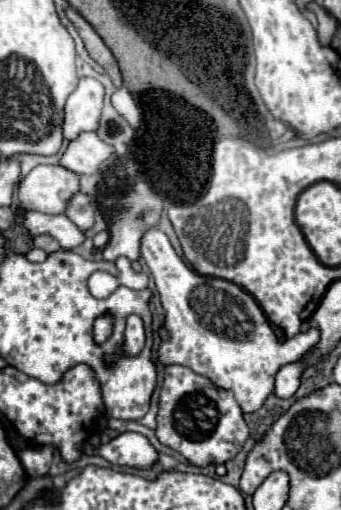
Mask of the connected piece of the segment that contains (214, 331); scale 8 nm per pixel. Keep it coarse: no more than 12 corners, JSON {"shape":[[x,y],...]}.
{"shape":[[160,230],[140,252],[182,364],[246,414],[320,338],[280,342],[244,288],[194,272]]}

